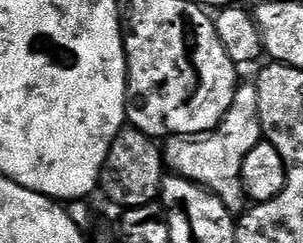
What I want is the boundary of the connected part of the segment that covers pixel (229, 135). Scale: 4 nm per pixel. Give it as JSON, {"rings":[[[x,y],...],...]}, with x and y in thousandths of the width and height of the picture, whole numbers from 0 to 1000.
{"rings":[[[785,350],[762,444],[710,535],[673,560],[561,560],[538,584],[545,679],[568,712],[693,782],[746,856],[772,872],[812,860],[815,819],[795,712],[802,658],[868,576],[855,494],[855,379],[845,350]]]}

